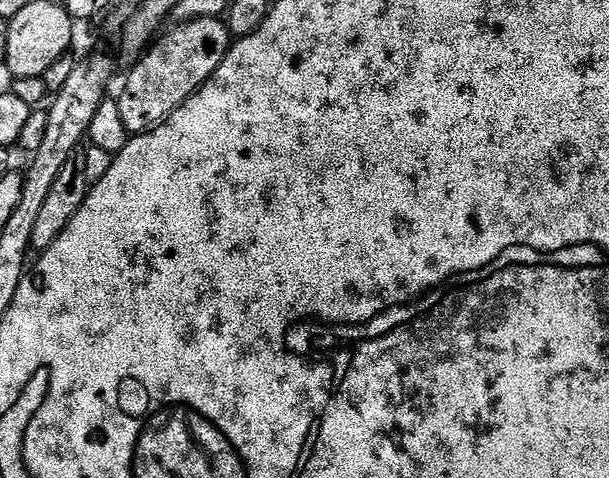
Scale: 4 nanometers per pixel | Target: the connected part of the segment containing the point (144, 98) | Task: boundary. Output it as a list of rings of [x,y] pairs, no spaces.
[[[214,17],[187,21],[166,33],[133,64],[137,65],[129,71],[124,90],[118,94],[122,123],[129,134],[146,133],[162,125],[175,109],[182,107],[186,99],[212,78],[230,48],[227,24]]]

